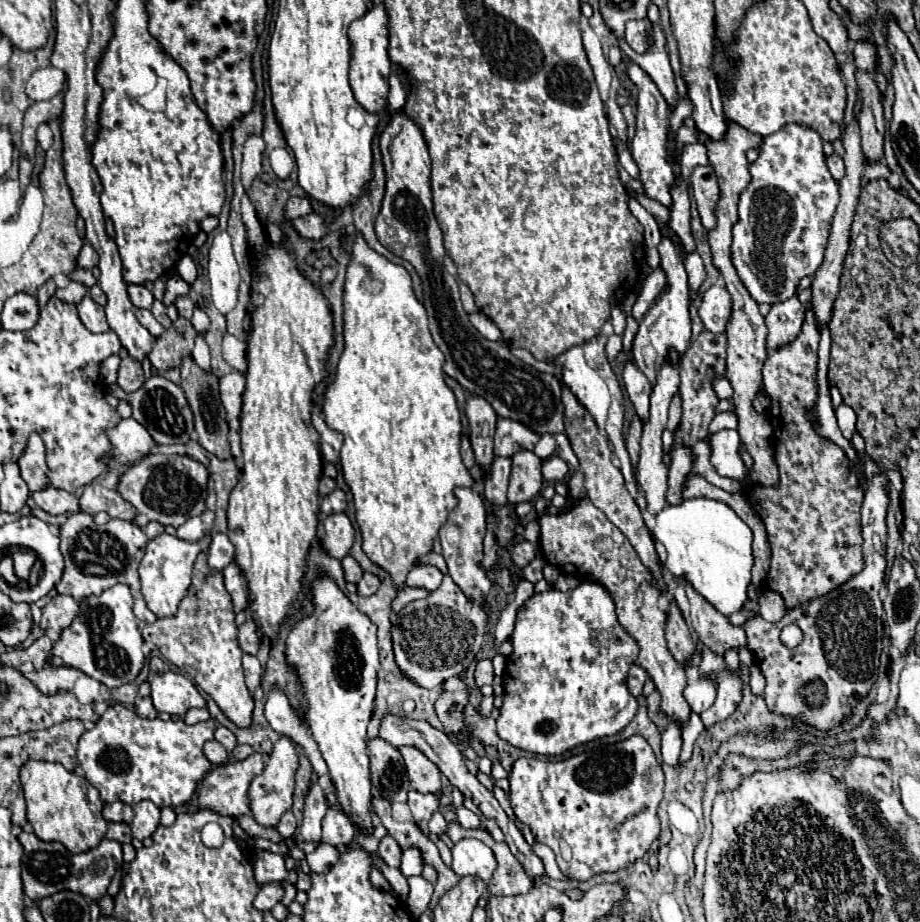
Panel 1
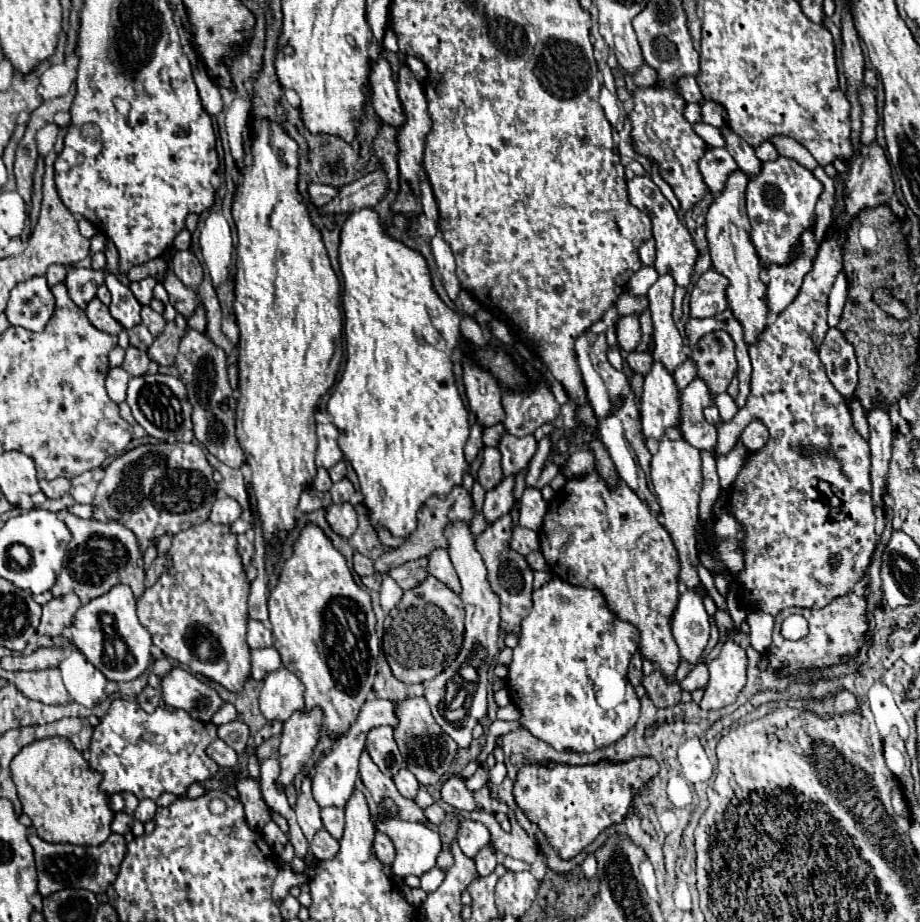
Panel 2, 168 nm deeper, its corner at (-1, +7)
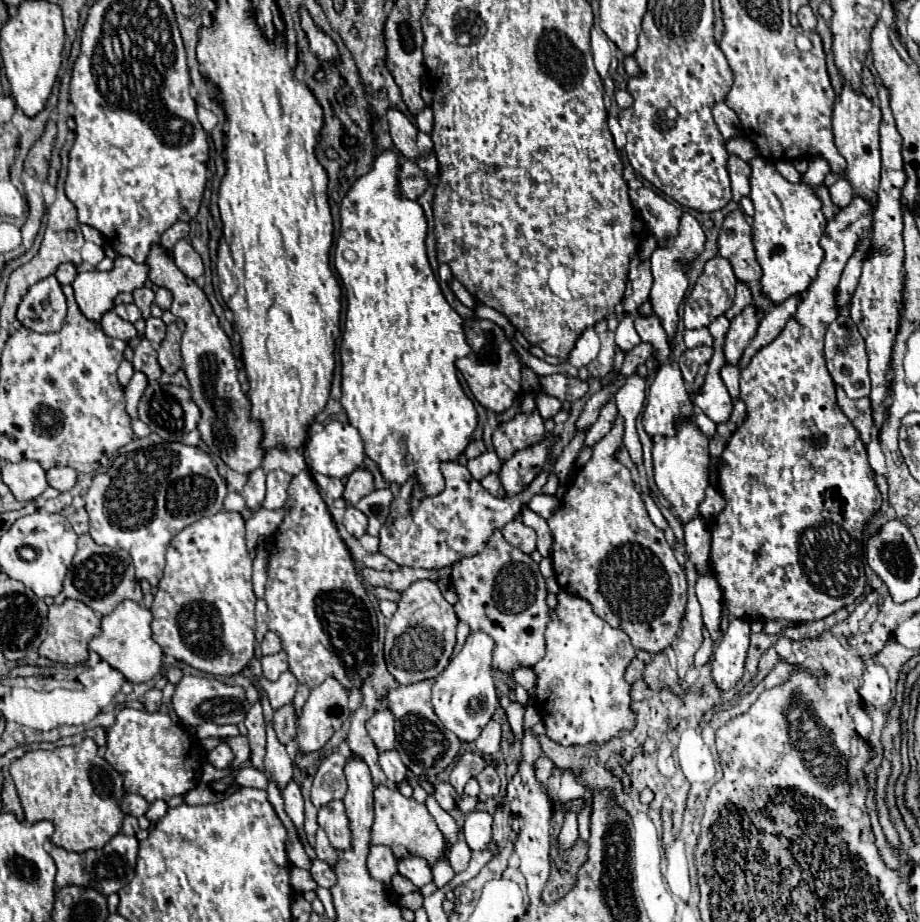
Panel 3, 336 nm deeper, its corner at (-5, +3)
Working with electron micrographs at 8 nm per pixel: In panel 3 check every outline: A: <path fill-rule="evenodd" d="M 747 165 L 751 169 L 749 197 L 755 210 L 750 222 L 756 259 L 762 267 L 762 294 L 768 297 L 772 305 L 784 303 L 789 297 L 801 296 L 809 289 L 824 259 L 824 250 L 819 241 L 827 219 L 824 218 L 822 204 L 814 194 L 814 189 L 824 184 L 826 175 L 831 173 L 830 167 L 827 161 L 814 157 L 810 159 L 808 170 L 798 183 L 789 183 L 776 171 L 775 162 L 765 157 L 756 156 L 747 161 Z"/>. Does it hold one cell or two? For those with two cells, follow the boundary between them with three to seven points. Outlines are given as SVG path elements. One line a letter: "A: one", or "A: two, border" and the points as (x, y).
A: one

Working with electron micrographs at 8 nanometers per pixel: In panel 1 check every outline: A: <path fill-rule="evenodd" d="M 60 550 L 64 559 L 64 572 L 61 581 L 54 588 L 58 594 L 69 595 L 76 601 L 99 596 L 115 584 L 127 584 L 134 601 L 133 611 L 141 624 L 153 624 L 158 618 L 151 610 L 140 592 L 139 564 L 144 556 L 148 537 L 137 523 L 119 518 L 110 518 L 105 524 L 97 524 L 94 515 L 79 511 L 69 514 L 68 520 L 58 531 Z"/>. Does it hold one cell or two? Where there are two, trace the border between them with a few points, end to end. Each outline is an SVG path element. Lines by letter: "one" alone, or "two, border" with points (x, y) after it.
A: one

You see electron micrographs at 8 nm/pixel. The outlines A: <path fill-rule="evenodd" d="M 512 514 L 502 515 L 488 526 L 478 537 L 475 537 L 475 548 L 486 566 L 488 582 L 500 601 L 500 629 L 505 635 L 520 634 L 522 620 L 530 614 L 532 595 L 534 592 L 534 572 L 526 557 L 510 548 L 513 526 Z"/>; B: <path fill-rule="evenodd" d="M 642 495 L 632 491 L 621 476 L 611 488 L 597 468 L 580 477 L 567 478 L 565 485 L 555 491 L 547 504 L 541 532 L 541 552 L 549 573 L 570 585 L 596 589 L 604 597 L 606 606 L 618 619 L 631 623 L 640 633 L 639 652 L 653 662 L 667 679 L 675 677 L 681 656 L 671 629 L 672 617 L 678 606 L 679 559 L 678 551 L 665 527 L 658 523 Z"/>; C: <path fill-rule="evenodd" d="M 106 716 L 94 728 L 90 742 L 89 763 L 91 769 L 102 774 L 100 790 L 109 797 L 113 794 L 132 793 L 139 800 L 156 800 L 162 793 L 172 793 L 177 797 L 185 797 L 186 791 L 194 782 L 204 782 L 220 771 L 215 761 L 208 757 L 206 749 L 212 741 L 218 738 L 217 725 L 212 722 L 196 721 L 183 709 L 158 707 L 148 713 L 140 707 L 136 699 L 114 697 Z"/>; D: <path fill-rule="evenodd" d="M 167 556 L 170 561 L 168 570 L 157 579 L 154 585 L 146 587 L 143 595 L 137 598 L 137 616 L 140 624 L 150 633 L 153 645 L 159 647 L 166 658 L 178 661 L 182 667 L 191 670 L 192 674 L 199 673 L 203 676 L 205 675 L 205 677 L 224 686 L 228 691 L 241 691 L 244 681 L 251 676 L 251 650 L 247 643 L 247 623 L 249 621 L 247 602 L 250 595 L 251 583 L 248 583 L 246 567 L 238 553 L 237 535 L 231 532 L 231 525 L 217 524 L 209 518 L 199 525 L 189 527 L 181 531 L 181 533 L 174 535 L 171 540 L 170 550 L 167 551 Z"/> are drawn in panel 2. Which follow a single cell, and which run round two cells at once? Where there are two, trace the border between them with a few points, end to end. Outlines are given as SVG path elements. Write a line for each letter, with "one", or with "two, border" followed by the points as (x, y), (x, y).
A: one
B: one
C: one
D: one

